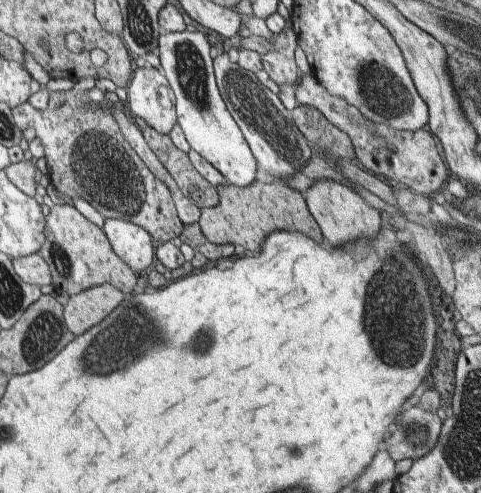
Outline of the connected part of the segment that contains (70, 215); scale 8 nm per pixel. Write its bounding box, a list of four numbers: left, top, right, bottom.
[39,205,138,298]

